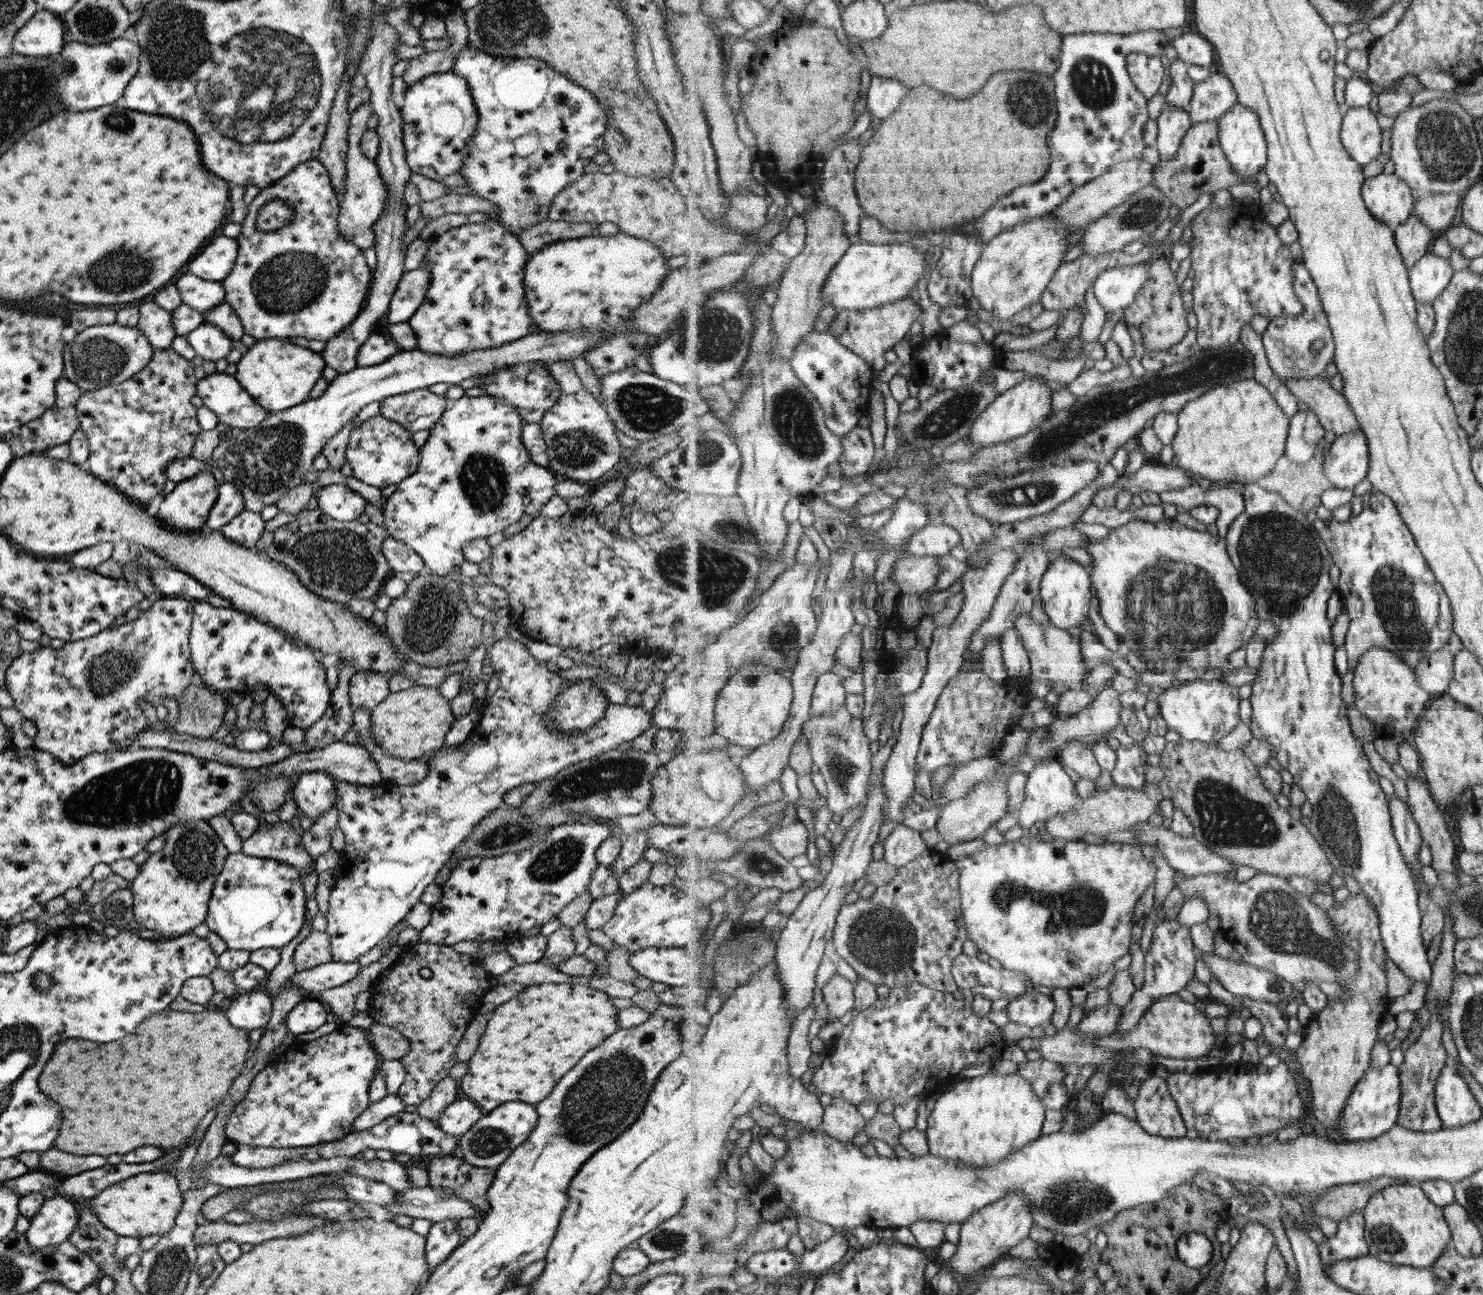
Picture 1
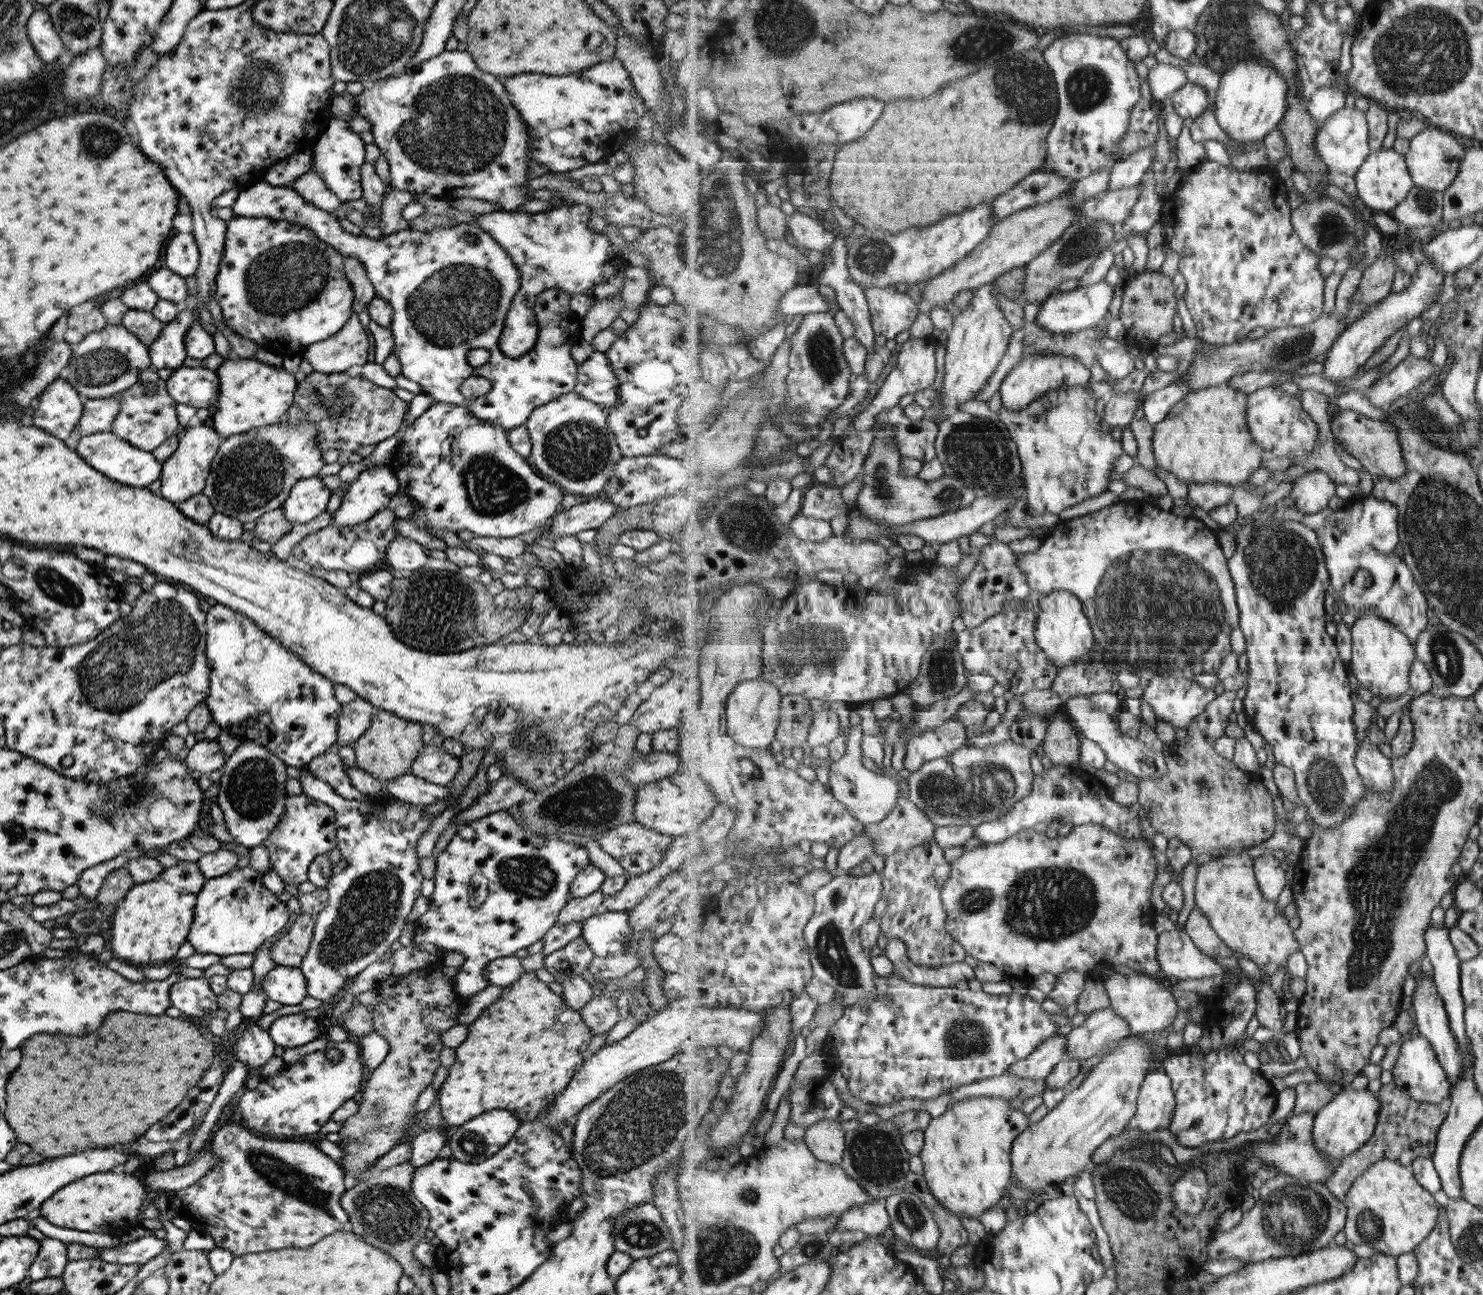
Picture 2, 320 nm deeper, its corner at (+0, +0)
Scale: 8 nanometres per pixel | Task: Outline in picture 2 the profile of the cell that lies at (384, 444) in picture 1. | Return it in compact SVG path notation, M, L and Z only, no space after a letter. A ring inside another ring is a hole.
M378 464L378 466L367 467L360 472L357 479L353 480L345 490L339 508L333 512L331 526L337 527L337 529L355 527L355 525L371 519L371 516L374 516L377 512L385 509L385 506L389 503L391 497L396 493L399 493L398 483L397 480L395 480L392 466Z

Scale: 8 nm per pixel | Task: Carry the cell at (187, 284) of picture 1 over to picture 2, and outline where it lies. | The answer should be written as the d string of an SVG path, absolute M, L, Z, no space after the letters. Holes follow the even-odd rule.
M168 268L151 269L142 282L147 283L147 286L161 300L181 305L187 299L185 279Z

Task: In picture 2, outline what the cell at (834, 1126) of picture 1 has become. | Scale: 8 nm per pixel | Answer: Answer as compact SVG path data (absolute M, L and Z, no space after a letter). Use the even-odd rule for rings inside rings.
M822 1120L814 1124L805 1130L803 1139L819 1160L832 1162L833 1164L842 1164L847 1143L846 1132L841 1129L841 1124L838 1120Z

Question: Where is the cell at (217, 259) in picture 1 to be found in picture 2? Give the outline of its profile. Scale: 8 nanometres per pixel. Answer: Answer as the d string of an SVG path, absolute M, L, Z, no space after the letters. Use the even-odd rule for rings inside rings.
M174 232L164 244L162 256L163 266L183 278L193 275L198 267L198 246L190 232Z

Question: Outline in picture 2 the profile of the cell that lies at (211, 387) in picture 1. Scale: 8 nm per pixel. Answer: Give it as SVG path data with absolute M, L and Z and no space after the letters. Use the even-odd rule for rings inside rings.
M177 367L166 379L167 394L179 404L193 408L216 406L218 380L214 371L204 367Z

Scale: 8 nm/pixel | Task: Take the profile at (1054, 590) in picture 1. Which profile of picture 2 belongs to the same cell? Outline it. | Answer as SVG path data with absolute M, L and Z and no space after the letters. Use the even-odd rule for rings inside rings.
M1056 591L1038 600L1040 613L1036 626L1037 644L1059 668L1077 664L1095 644L1094 629L1079 597L1069 591Z

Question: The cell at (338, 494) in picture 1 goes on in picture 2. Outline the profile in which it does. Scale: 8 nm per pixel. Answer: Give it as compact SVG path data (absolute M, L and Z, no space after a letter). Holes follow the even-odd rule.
M317 477L299 480L293 484L289 490L287 498L285 498L282 506L283 517L291 524L303 524L325 512L325 507L328 503L327 499L331 496L331 491L327 489Z

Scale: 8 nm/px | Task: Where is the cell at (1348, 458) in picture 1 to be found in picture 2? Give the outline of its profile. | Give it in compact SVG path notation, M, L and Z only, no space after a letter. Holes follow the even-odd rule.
M1315 470L1299 477L1290 494L1295 506L1307 515L1317 514L1327 509L1331 498L1337 494L1337 484L1329 478L1329 474Z

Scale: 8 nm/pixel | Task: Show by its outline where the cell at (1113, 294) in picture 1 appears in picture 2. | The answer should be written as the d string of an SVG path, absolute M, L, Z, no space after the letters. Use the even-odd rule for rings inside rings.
M1104 280L1092 285L1080 286L1075 290L1058 290L1042 301L1035 321L1054 334L1081 332L1092 328L1097 322L1102 323L1105 314L1110 312L1115 288Z

